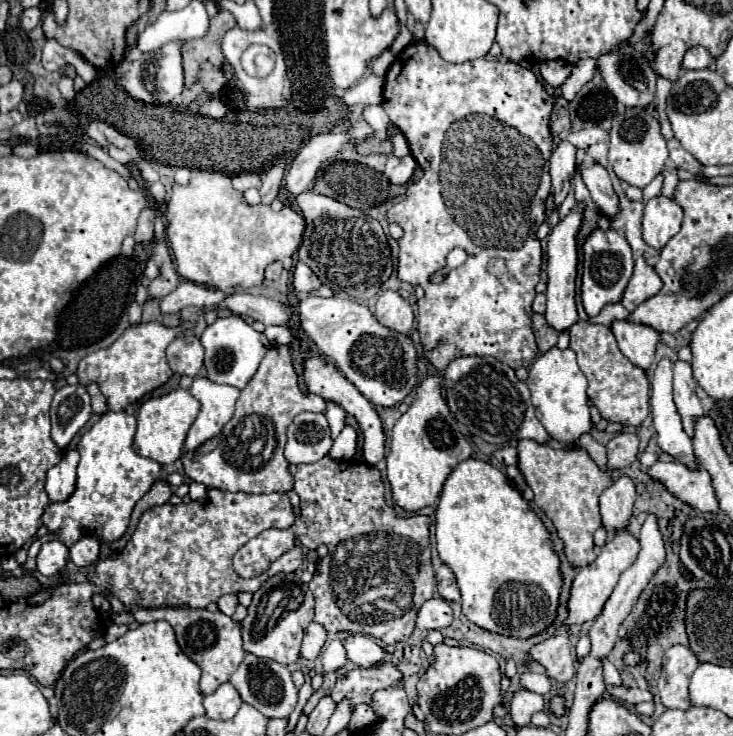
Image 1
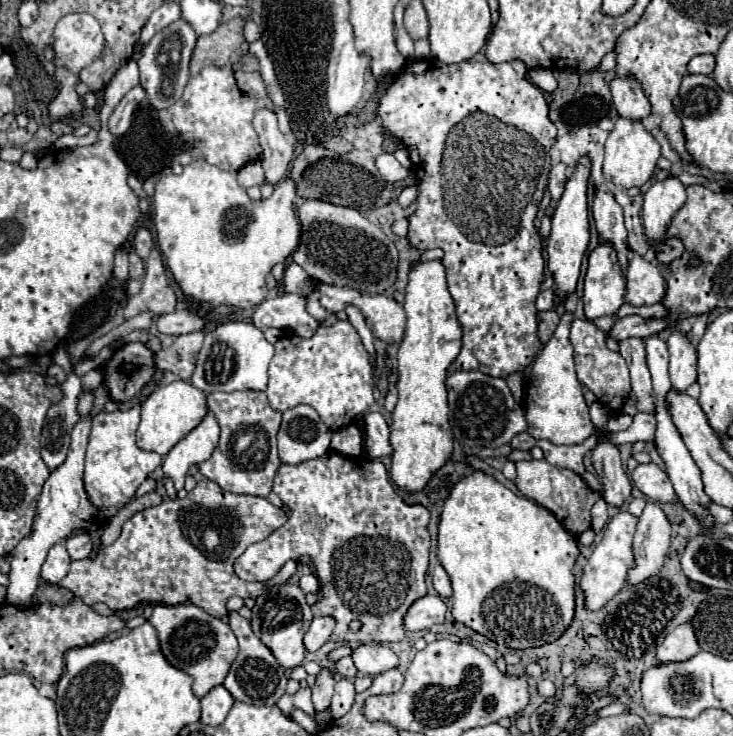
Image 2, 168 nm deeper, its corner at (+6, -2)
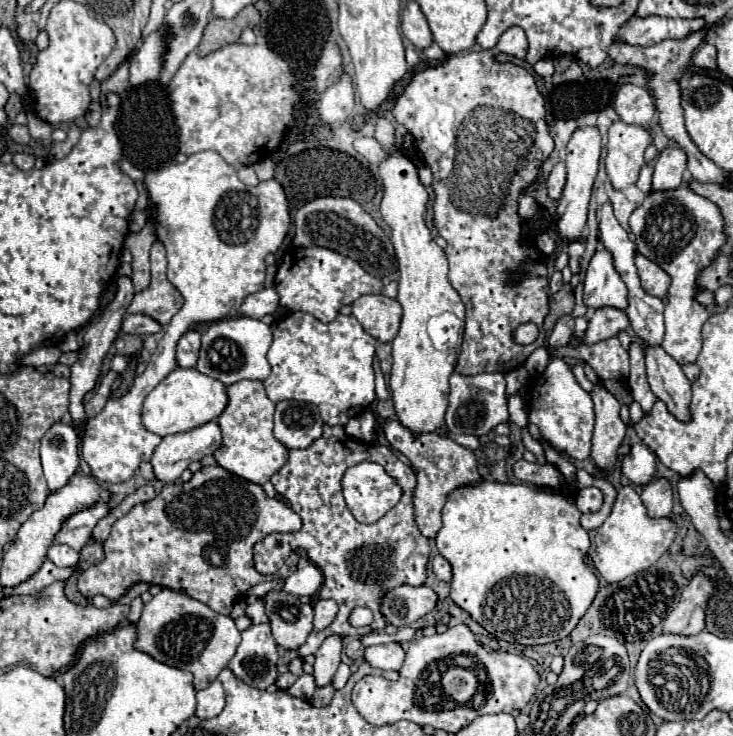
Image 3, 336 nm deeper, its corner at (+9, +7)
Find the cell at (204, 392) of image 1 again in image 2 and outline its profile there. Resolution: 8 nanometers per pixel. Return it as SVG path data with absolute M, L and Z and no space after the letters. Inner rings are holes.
M208 413L196 429L192 429L182 441L178 441L170 449L170 453L162 461L162 471L174 481L176 491L184 489L184 479L192 465L210 459L214 447L218 445L218 437L220 437L218 421L212 413Z

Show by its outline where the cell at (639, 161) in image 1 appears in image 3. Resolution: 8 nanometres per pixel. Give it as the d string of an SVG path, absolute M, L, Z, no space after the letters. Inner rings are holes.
M621 120L611 124L605 168L611 184L617 190L625 190L627 186L635 184L639 170L645 164L643 152L651 144L653 138L643 126L625 124Z

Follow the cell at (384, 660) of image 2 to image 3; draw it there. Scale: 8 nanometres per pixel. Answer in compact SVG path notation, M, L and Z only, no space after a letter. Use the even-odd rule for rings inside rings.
M397 642L379 644L379 646L365 648L365 660L379 670L399 670L403 666L405 652Z

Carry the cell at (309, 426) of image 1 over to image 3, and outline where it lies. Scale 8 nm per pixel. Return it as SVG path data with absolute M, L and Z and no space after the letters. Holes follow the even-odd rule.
M283 400L275 410L275 438L293 448L307 448L323 434L323 420L319 408L307 402Z

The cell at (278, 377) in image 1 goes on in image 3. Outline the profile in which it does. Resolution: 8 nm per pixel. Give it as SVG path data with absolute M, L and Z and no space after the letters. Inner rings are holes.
M241 380L227 386L227 406L217 418L217 424L223 432L223 440L221 446L213 452L215 462L227 472L253 484L263 486L265 482L269 482L271 474L275 474L287 462L289 452L273 436L273 412L275 404L267 398L263 382Z

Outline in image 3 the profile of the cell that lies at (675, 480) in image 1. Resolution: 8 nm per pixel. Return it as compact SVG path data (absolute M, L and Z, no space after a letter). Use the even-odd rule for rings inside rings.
M635 444L631 452L623 458L621 470L633 484L645 486L657 476L657 458L647 446Z

